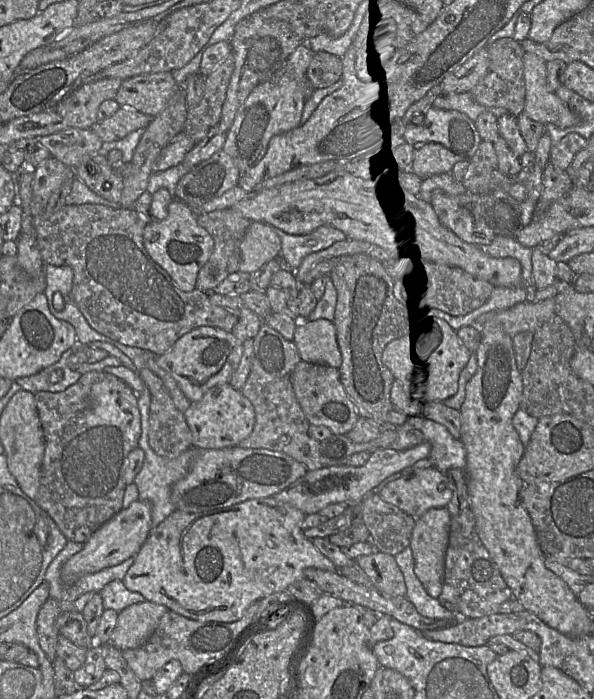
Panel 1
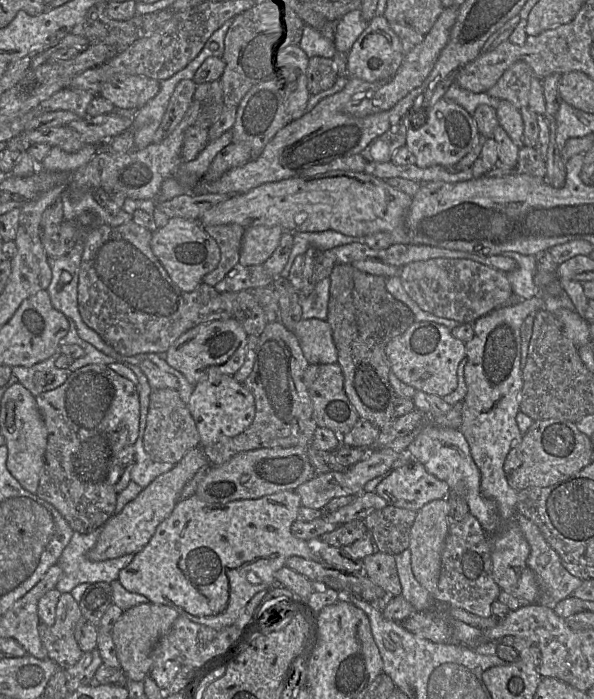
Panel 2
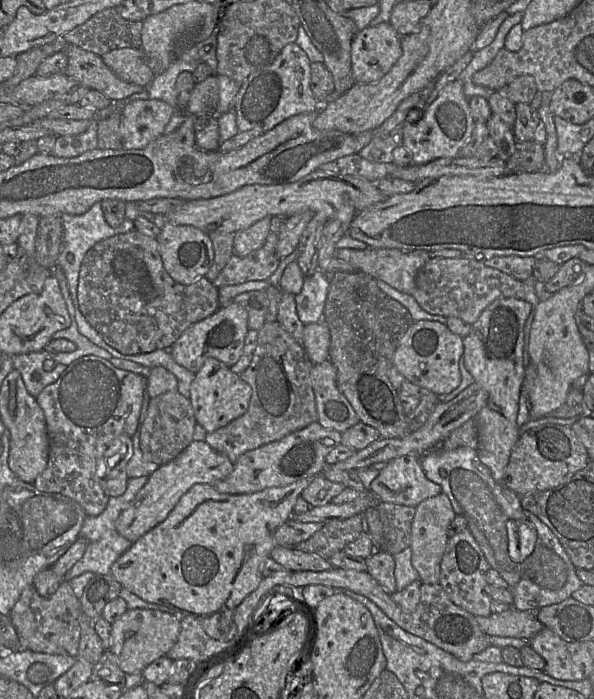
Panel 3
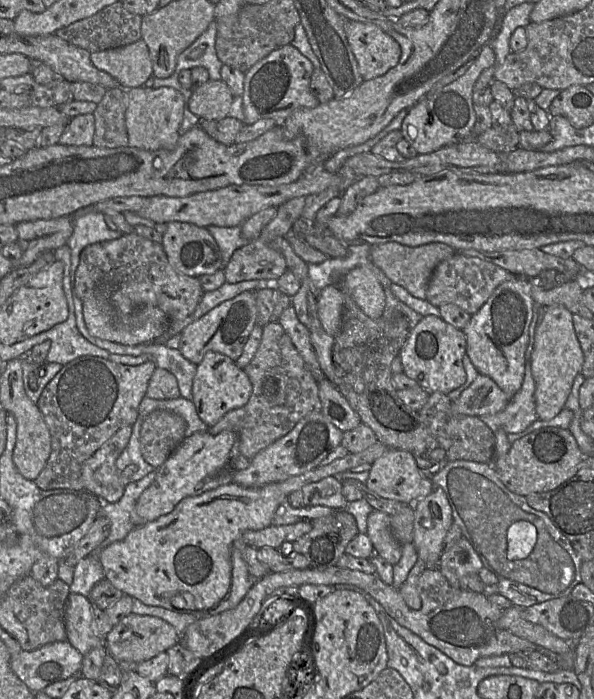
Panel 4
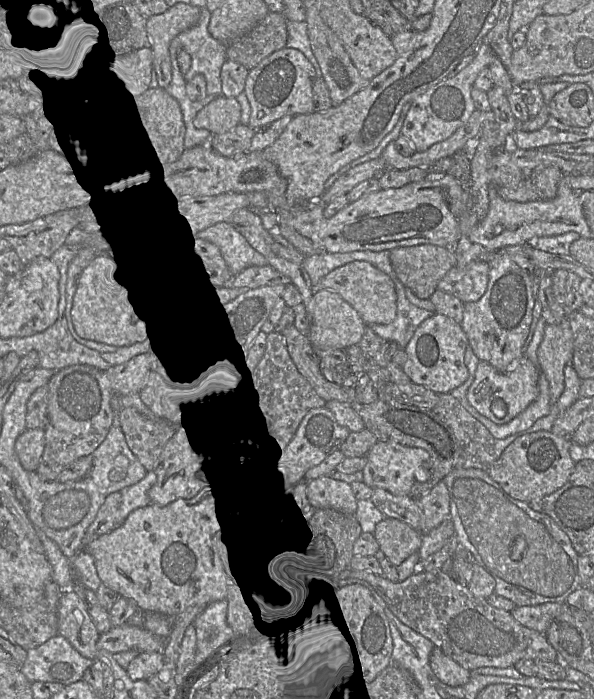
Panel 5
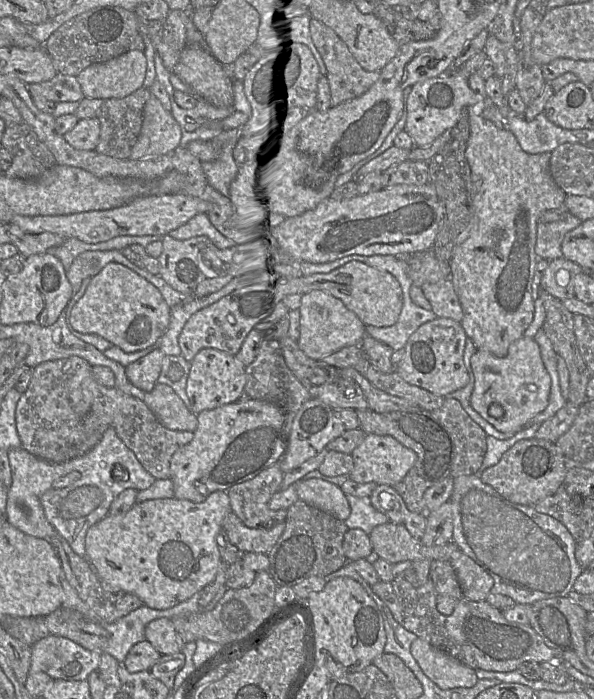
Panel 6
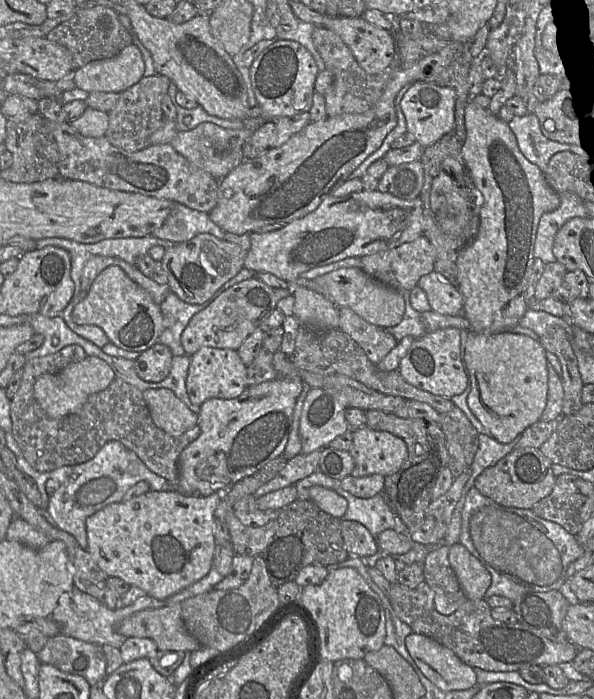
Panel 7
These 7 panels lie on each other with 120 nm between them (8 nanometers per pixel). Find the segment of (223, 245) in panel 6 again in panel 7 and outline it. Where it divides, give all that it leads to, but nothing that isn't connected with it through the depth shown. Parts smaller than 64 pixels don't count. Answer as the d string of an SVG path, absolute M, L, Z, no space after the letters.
M174 203L168 217L152 236L176 244L186 242L201 233L209 233L225 240L225 232L209 218L207 213Z

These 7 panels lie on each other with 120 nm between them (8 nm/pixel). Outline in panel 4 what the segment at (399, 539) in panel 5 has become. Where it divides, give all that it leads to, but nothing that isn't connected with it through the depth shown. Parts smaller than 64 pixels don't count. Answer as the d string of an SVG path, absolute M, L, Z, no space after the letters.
M374 509L367 518L366 534L377 556L394 566L401 558L402 545L395 540L391 533L390 517L388 514Z

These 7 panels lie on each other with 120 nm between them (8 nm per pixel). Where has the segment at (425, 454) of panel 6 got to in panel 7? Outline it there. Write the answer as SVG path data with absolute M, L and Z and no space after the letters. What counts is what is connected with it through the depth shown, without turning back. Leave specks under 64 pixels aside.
M458 407L440 414L439 424L424 419L400 418L379 410L366 411L366 426L375 431L386 431L401 438L407 446L408 456L394 474L384 477L382 494L409 532L417 530L432 501L432 489L439 473L448 466L453 478L469 469L479 447L479 433Z

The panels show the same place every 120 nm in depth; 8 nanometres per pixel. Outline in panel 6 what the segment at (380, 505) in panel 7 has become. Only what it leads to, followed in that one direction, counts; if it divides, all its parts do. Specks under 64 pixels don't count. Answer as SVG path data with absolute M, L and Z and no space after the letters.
M345 495L351 509L349 517L344 521L348 529L357 528L370 534L376 526L390 521L385 514L373 507L369 497Z

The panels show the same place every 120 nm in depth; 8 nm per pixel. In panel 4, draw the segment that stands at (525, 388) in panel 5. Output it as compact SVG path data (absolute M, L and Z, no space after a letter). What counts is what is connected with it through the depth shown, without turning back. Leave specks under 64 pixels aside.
M479 374L458 399L452 401L452 415L486 416L502 411L510 398L488 376Z

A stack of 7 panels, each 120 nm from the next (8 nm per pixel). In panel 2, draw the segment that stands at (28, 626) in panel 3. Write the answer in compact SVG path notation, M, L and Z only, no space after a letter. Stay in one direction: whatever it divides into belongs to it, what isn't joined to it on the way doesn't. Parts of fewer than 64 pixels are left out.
M67 592L60 595L56 606L54 624L47 626L39 621L38 632L41 642L47 651L47 656L62 669L68 669L75 665L83 654L74 636L75 626L82 616L79 602L74 599L71 592Z

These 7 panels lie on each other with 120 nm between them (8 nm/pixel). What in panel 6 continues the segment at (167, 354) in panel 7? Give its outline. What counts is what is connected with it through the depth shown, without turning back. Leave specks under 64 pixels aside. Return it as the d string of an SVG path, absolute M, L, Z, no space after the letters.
M158 347L125 367L129 382L144 392L152 391L160 375L164 356L165 354Z

